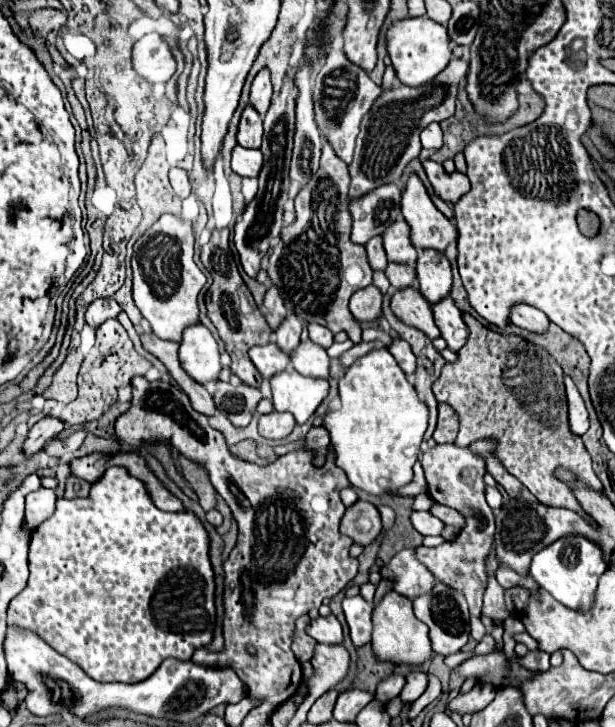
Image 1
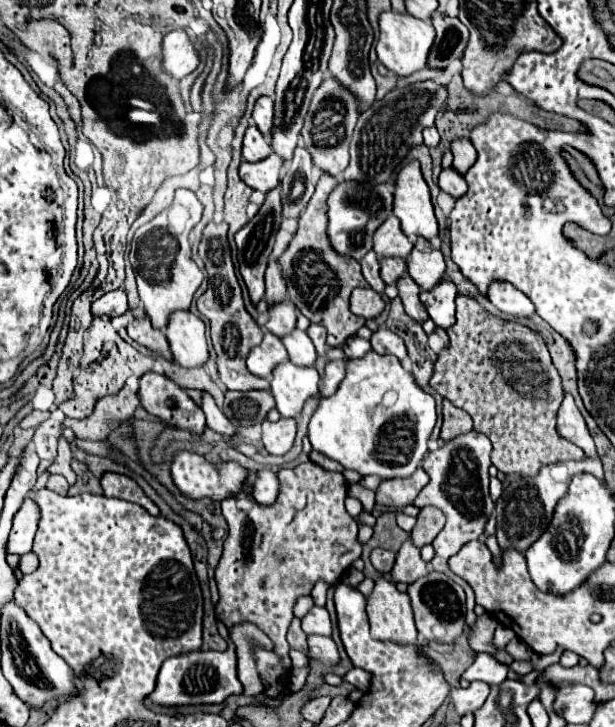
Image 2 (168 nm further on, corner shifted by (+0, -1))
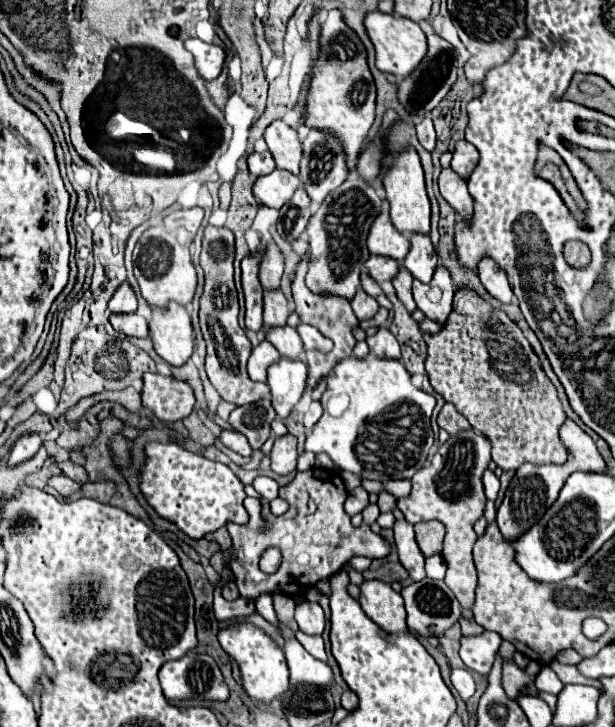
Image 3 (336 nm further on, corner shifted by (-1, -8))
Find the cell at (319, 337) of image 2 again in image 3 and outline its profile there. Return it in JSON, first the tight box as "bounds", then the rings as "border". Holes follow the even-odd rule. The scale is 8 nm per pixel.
{"bounds":[297,324,333,352],"border":[[[299,324],[297,332],[305,344],[305,350],[319,350],[319,352],[329,352],[333,348],[331,338],[323,336],[317,328],[309,326],[309,324]]]}

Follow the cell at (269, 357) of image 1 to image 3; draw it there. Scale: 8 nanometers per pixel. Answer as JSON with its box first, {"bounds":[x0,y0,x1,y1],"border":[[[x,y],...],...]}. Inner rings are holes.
{"bounds":[247,340,281,382],"border":[[[263,340],[259,346],[253,348],[253,352],[249,356],[249,364],[247,364],[249,376],[255,382],[265,382],[267,380],[267,368],[271,364],[275,364],[277,360],[281,360],[281,354],[277,352],[277,348],[269,340]]]}

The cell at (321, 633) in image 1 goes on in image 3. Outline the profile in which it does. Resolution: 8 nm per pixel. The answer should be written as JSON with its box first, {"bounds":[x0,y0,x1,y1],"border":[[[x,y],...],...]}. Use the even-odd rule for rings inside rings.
{"bounds":[295,602,325,636],"border":[[[303,602],[295,608],[295,620],[299,630],[311,636],[321,636],[325,628],[325,614],[317,602]]]}

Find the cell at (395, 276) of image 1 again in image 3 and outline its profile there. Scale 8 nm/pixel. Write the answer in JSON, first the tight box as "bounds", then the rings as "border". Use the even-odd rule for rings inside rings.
{"bounds":[365,256,399,284],"border":[[[371,256],[365,262],[365,266],[367,266],[367,272],[371,274],[371,278],[377,284],[389,282],[399,274],[399,262],[393,260],[393,258],[385,258],[385,256]]]}

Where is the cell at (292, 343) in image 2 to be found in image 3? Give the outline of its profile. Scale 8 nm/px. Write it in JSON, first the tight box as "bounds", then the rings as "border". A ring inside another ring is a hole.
{"bounds":[267,326,305,360],"border":[[[291,326],[271,328],[267,332],[267,340],[281,352],[281,356],[285,356],[289,360],[303,360],[305,358],[305,348],[303,348],[301,336]]]}

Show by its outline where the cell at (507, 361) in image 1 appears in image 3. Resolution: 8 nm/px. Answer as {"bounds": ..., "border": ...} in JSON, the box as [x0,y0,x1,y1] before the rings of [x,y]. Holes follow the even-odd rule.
{"bounds":[425,288,567,470],"border":[[[461,288],[455,292],[453,312],[439,334],[425,334],[427,342],[427,374],[433,390],[455,404],[455,408],[469,420],[473,430],[489,438],[493,446],[493,462],[501,470],[517,470],[521,464],[565,464],[567,450],[559,440],[559,426],[565,420],[561,400],[555,386],[541,368],[537,354],[519,326],[505,316],[505,312],[491,308],[473,290]]]}

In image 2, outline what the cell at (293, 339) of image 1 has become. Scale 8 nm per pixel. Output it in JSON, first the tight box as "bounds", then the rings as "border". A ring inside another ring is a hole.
{"bounds":[266,299,296,337],"border":[[[284,299],[276,305],[268,305],[268,323],[266,329],[276,337],[284,337],[296,327],[296,307],[292,301]]]}

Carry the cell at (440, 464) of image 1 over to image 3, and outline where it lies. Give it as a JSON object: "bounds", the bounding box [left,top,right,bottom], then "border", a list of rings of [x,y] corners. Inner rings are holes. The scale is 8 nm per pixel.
{"bounds":[397,432,491,610],"border":[[[459,432],[459,436],[451,436],[439,452],[431,458],[429,466],[421,468],[413,478],[413,490],[407,498],[397,500],[399,510],[403,512],[407,522],[415,525],[418,522],[427,522],[437,518],[445,524],[445,546],[443,546],[443,558],[447,564],[445,584],[453,590],[457,600],[463,608],[471,610],[475,602],[475,584],[477,574],[473,566],[473,544],[477,540],[477,534],[473,530],[475,522],[485,512],[485,492],[483,492],[483,472],[487,470],[491,462],[491,442],[475,432]]]}

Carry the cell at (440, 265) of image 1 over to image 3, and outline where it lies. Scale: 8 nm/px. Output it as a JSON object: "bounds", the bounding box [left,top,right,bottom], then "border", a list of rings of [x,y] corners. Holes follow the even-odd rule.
{"bounds":[403,234,437,284],"border":[[[413,234],[411,236],[411,250],[403,260],[403,266],[423,284],[429,284],[435,268],[437,268],[437,254],[435,248],[429,240],[429,236],[421,236],[421,234]]]}

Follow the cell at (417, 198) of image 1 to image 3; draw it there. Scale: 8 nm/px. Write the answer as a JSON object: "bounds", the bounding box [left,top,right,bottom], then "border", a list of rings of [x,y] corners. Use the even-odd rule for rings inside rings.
{"bounds":[383,148,431,234],"border":[[[405,148],[403,154],[393,162],[393,168],[385,174],[383,186],[387,190],[387,200],[391,204],[391,222],[403,234],[429,234],[431,230],[431,204],[425,192],[425,178],[419,156],[413,148]]]}

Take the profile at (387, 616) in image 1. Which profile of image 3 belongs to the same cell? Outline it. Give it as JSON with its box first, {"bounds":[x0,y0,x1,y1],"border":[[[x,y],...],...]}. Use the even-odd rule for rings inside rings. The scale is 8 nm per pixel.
{"bounds":[359,580,407,634],"border":[[[365,580],[361,586],[359,604],[363,612],[379,624],[381,630],[397,634],[407,632],[407,616],[403,598],[383,580]]]}

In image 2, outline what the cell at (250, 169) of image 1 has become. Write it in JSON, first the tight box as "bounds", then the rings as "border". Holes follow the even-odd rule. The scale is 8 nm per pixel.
{"bounds":[240,153,284,193],"border":[[[272,153],[270,157],[258,163],[244,161],[240,165],[240,177],[248,187],[268,193],[268,189],[276,189],[282,183],[282,169],[284,169],[284,159]]]}

